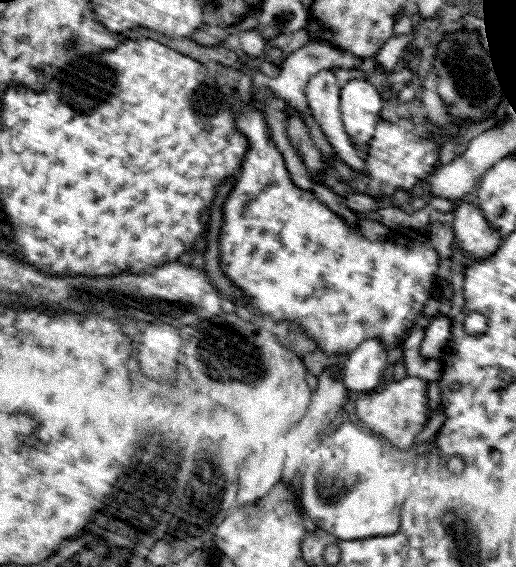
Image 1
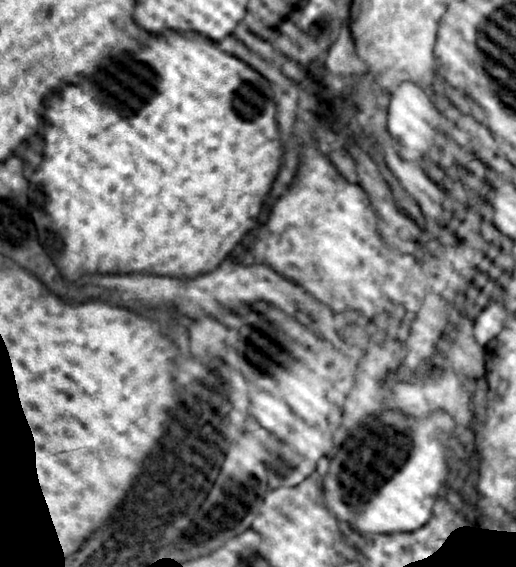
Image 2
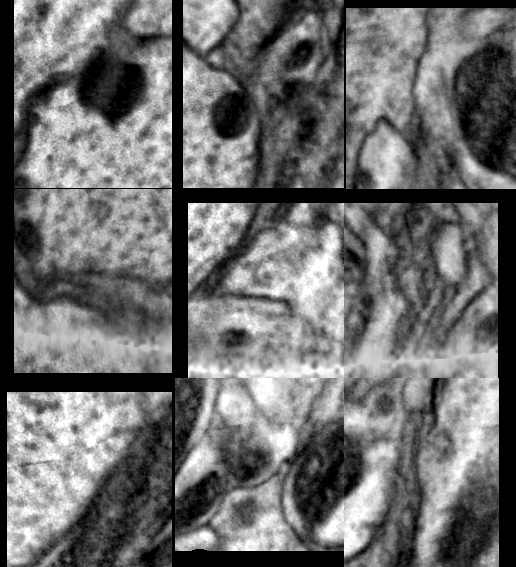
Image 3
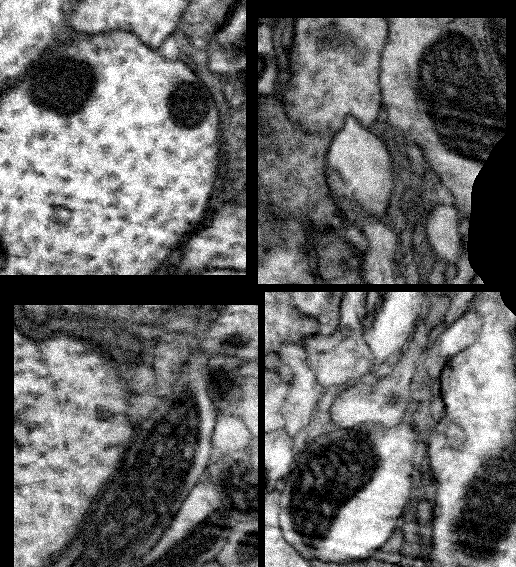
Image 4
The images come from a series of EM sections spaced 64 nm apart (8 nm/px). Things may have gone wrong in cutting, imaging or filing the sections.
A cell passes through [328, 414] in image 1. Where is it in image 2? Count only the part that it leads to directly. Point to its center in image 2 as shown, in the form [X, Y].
[382, 356]

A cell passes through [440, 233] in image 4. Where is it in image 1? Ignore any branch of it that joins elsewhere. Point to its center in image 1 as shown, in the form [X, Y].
[472, 233]

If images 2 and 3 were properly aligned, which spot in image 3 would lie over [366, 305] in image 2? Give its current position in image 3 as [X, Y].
[336, 346]

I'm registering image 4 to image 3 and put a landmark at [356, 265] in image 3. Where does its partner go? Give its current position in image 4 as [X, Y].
[354, 255]

